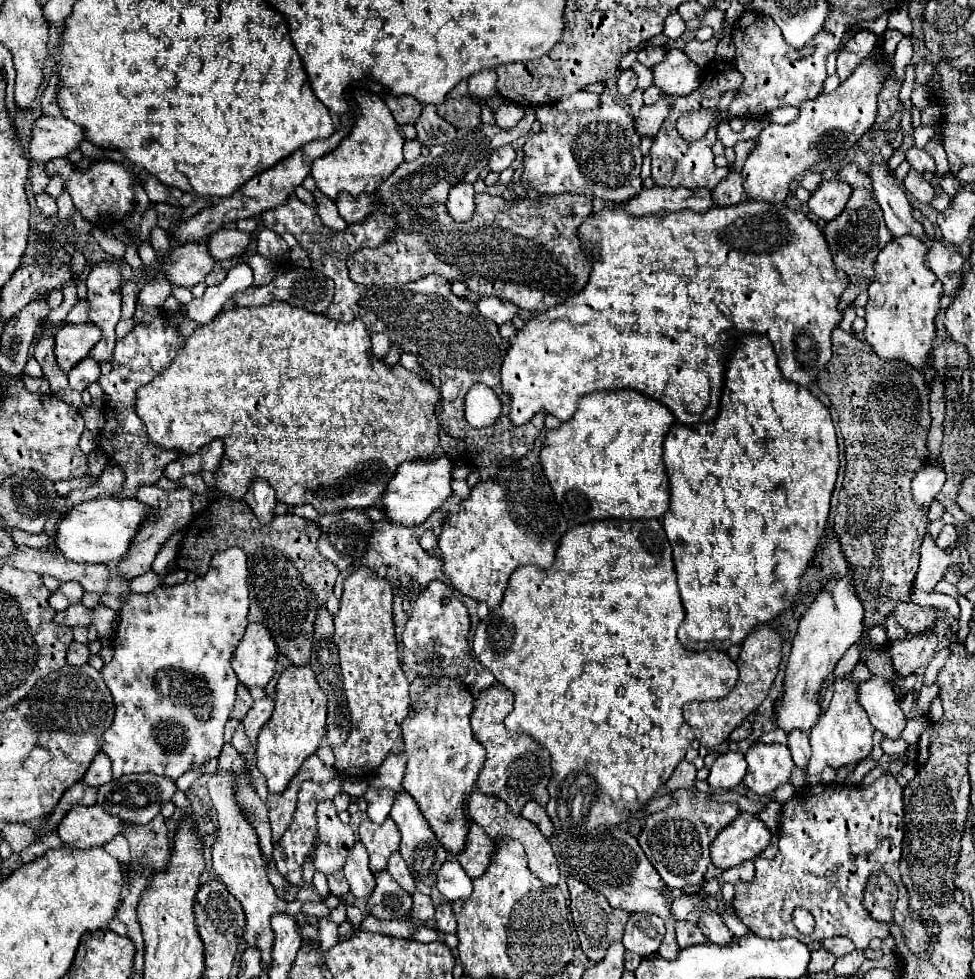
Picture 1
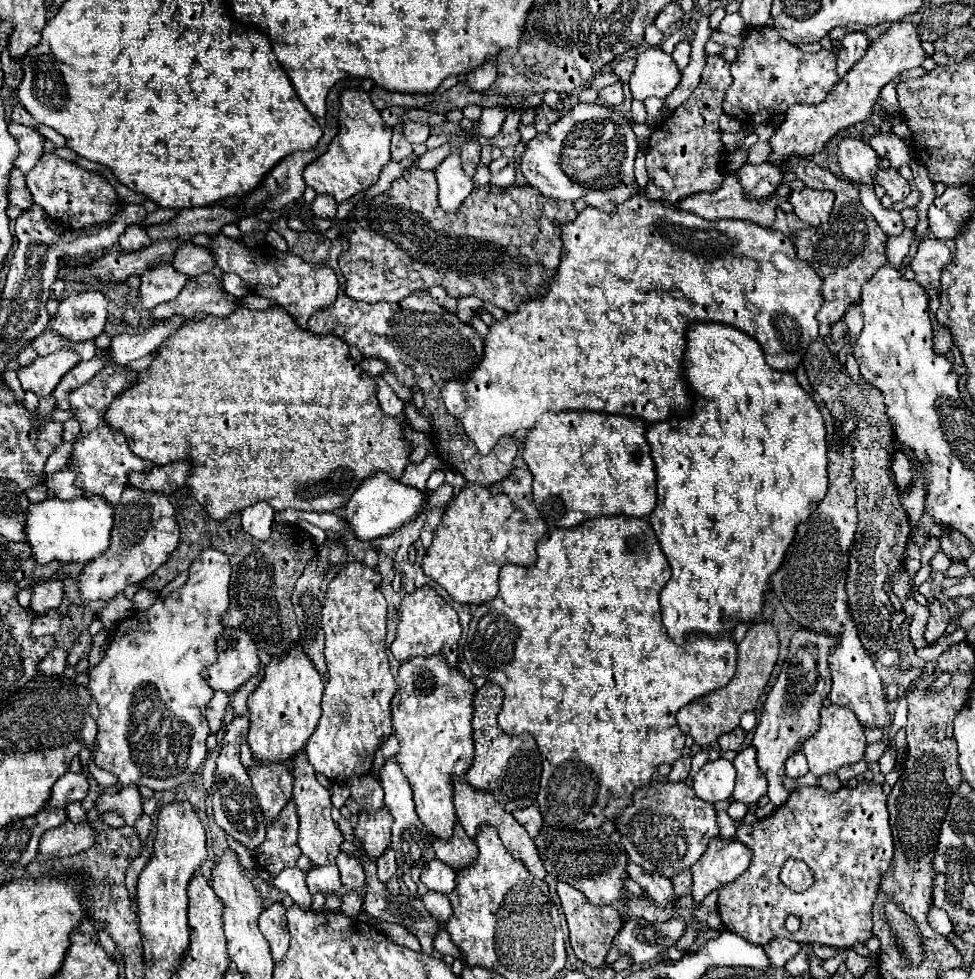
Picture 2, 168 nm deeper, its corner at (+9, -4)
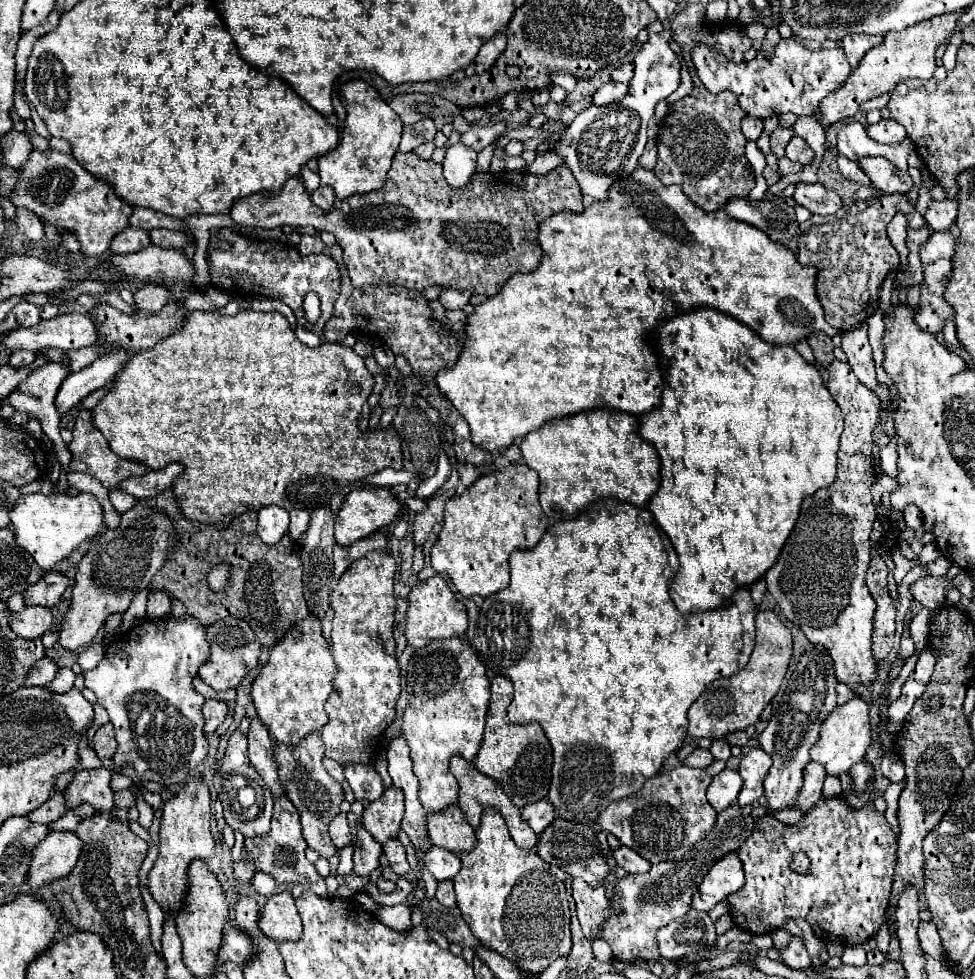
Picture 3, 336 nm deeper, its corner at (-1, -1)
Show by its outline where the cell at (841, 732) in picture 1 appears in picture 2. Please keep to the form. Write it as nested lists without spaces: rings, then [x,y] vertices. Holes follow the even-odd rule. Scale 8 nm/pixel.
[[[828,705],[822,707],[820,717],[822,717],[820,729],[808,741],[802,743],[802,751],[808,759],[808,767],[816,777],[822,777],[826,773],[836,773],[840,767],[860,761],[866,751],[864,729],[862,725],[858,725],[858,719],[854,717],[854,713],[850,713],[850,709],[844,709],[840,705]]]

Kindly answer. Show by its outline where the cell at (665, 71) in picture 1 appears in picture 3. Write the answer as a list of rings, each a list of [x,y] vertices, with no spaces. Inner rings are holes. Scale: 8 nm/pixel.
[[[650,34],[648,42],[644,44],[644,48],[636,54],[634,58],[634,78],[630,82],[630,94],[618,102],[618,104],[608,104],[608,106],[588,106],[584,108],[574,122],[564,130],[562,138],[554,144],[554,154],[558,154],[564,162],[564,166],[568,166],[574,174],[574,178],[580,184],[582,194],[588,194],[596,200],[606,200],[608,198],[608,190],[610,186],[620,180],[630,176],[636,166],[638,166],[638,158],[644,152],[646,146],[646,124],[648,120],[654,116],[654,106],[664,100],[666,96],[670,96],[676,88],[680,86],[680,62],[676,58],[676,54],[672,52],[670,44],[668,44],[668,36],[666,34]]]

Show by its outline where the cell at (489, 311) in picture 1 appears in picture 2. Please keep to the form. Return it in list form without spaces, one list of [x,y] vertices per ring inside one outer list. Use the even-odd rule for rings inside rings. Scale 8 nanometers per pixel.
[[[474,295],[462,297],[462,299],[458,299],[456,315],[466,323],[466,321],[470,321],[472,317],[476,317],[476,309],[480,309],[480,307],[482,307],[482,301],[480,301],[478,297],[474,297]]]

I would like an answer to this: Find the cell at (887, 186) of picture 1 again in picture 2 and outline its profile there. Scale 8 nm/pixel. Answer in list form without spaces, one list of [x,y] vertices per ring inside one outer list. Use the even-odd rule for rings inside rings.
[[[844,137],[838,143],[838,165],[842,173],[854,183],[872,183],[872,173],[878,169],[880,157],[874,149],[862,141]]]

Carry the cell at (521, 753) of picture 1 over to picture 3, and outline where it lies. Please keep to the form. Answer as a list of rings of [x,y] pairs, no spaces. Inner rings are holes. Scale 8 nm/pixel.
[[[494,676],[490,682],[490,706],[486,716],[486,730],[482,746],[474,758],[474,766],[494,782],[498,782],[504,794],[524,808],[530,802],[546,800],[552,784],[552,748],[540,726],[516,726],[508,720],[506,708],[512,700],[512,682],[506,676]]]

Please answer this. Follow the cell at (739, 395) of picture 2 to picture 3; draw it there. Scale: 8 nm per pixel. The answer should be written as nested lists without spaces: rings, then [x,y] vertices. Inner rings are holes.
[[[698,308],[692,312],[680,314],[676,318],[670,318],[670,322],[662,322],[662,326],[656,328],[656,348],[660,350],[660,358],[668,360],[668,368],[666,368],[666,388],[662,394],[660,410],[640,416],[640,436],[652,442],[660,454],[662,482],[660,482],[660,490],[652,496],[648,506],[656,522],[660,524],[660,528],[668,534],[680,558],[680,570],[676,574],[676,580],[670,586],[670,594],[676,608],[688,614],[718,610],[726,606],[740,588],[750,588],[756,580],[760,580],[766,574],[770,566],[776,564],[780,550],[784,548],[800,516],[800,506],[804,498],[812,496],[820,488],[830,486],[836,480],[836,452],[838,452],[838,440],[842,434],[842,414],[836,402],[832,402],[828,388],[824,388],[818,370],[810,366],[794,348],[772,346],[764,342],[756,332],[752,332],[748,326],[744,326],[742,322],[738,322],[736,318],[724,312],[718,312],[712,308]]]

